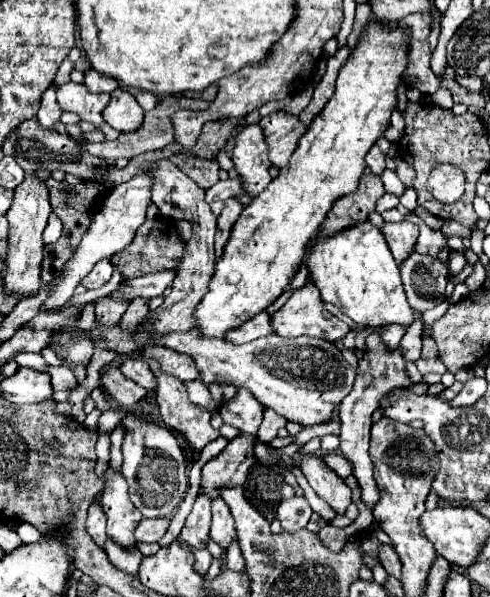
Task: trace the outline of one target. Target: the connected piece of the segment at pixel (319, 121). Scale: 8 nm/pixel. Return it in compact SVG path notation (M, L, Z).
M377 20L369 28L365 28L357 48L351 52L349 60L339 70L333 98L315 116L309 130L299 140L299 146L293 152L289 164L281 168L279 176L273 178L271 184L259 196L255 196L249 206L245 206L239 220L235 222L219 260L215 262L215 272L209 280L209 290L193 312L193 320L197 322L195 330L203 338L225 340L225 334L229 330L235 330L247 320L251 320L255 314L265 312L291 284L293 276L297 274L305 258L307 242L321 230L321 224L325 222L327 210L333 206L333 202L343 194L355 190L367 166L363 160L365 154L371 150L375 140L383 134L383 130L389 124L391 112L397 106L397 86L405 70L407 42L407 32L395 28L385 30L377 24Z

